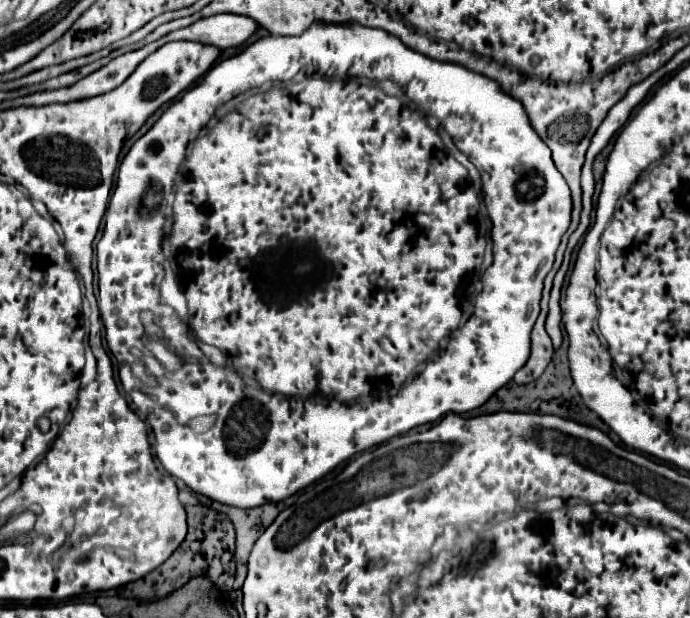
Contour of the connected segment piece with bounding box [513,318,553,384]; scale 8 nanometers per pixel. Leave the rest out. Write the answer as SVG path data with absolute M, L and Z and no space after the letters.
M537 320L531 332L531 358L527 360L527 364L513 376L515 384L531 384L535 382L547 368L547 364L551 362L553 356L553 346L551 340L545 332L545 320Z

